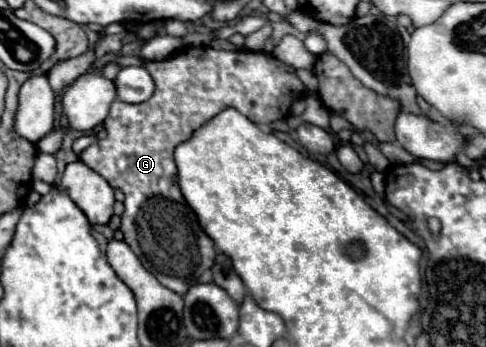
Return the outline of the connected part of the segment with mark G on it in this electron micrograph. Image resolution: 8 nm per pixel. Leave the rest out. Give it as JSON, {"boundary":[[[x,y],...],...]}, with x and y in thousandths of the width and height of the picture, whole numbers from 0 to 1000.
{"boundary":[[[381,135],[364,159],[344,164],[335,176],[294,182],[294,170],[286,164],[249,159],[241,182],[294,187],[319,233],[319,268],[307,291],[282,297],[282,303],[233,291],[228,320],[216,343],[220,395],[187,412],[163,447],[163,458],[175,464],[191,493],[212,504],[233,545],[249,545],[257,556],[257,579],[253,579],[257,608],[249,620],[249,666],[257,677],[257,700],[278,723],[278,735],[286,735],[290,758],[327,804],[327,816],[377,850],[385,827],[393,827],[393,816],[434,810],[430,769],[442,746],[442,700],[414,660],[405,620],[385,591],[364,533],[364,481],[356,464],[356,429],[368,412],[393,401],[393,389],[409,366],[418,366],[426,349],[434,349],[447,326],[455,326],[467,308],[488,314],[512,349],[529,360],[586,343],[595,331],[603,291],[623,280],[628,245],[619,239],[619,228],[611,222],[611,205],[599,187],[574,176],[562,159],[525,153],[525,147],[459,147],[459,141],[438,141],[438,135]]]}

